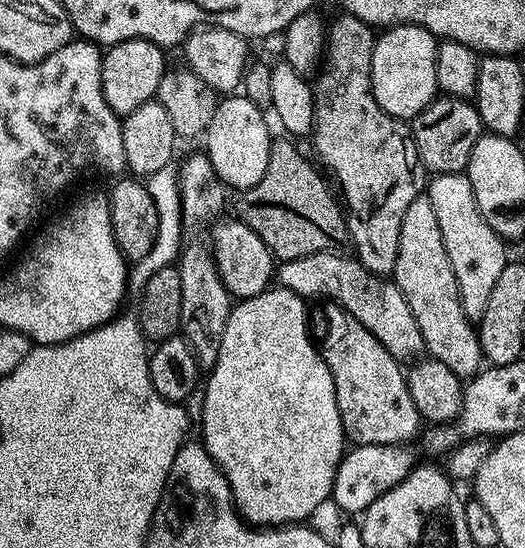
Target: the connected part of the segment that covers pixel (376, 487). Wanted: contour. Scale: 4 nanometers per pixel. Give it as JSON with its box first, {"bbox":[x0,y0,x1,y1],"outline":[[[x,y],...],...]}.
{"bbox":[330,444,417,514],"outline":[[[361,444],[344,455],[339,463],[335,481],[331,487],[330,499],[343,512],[362,514],[381,494],[393,490],[393,486],[401,483],[410,476],[417,466],[417,459],[410,452],[407,444]]]}

